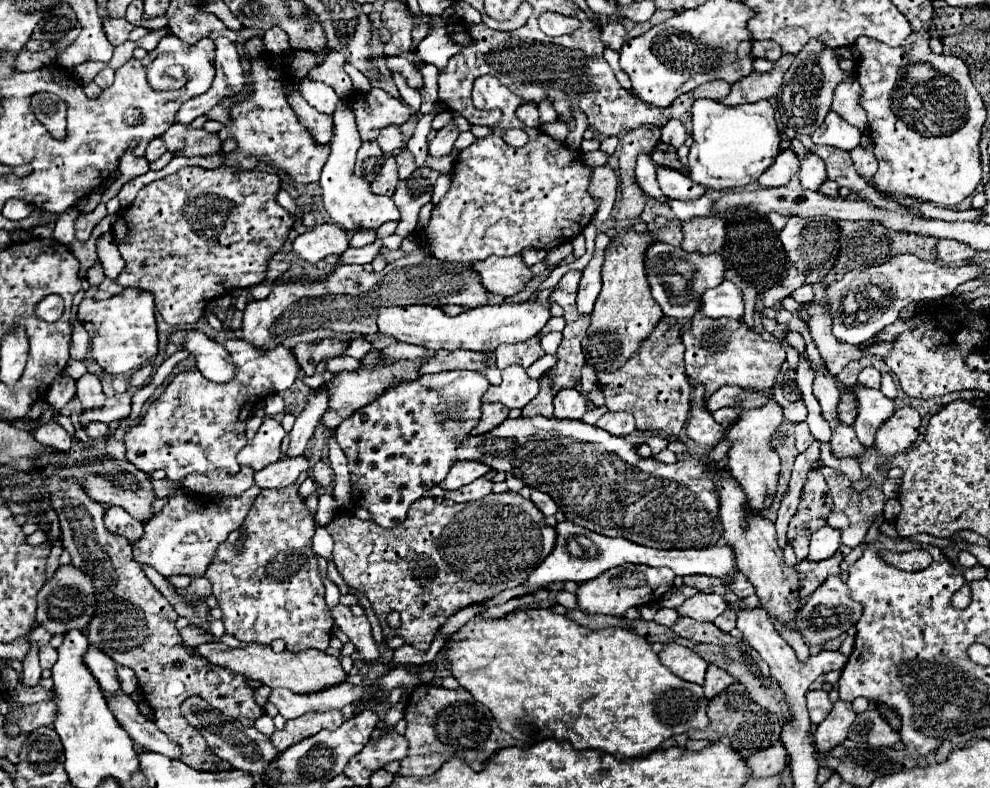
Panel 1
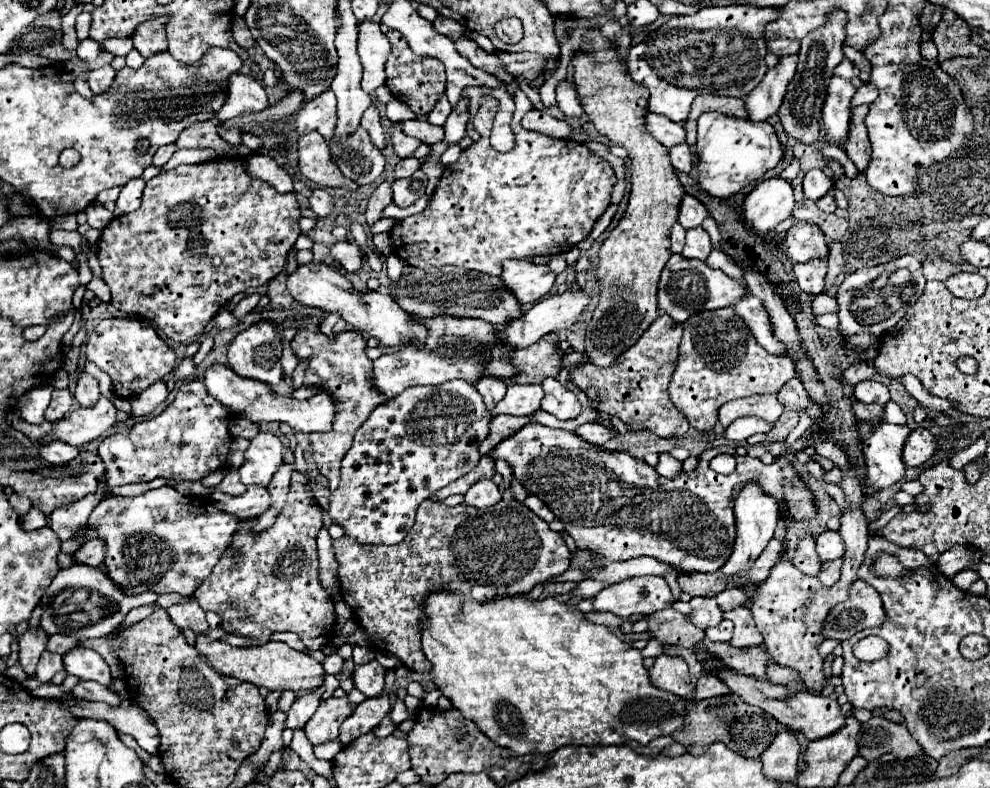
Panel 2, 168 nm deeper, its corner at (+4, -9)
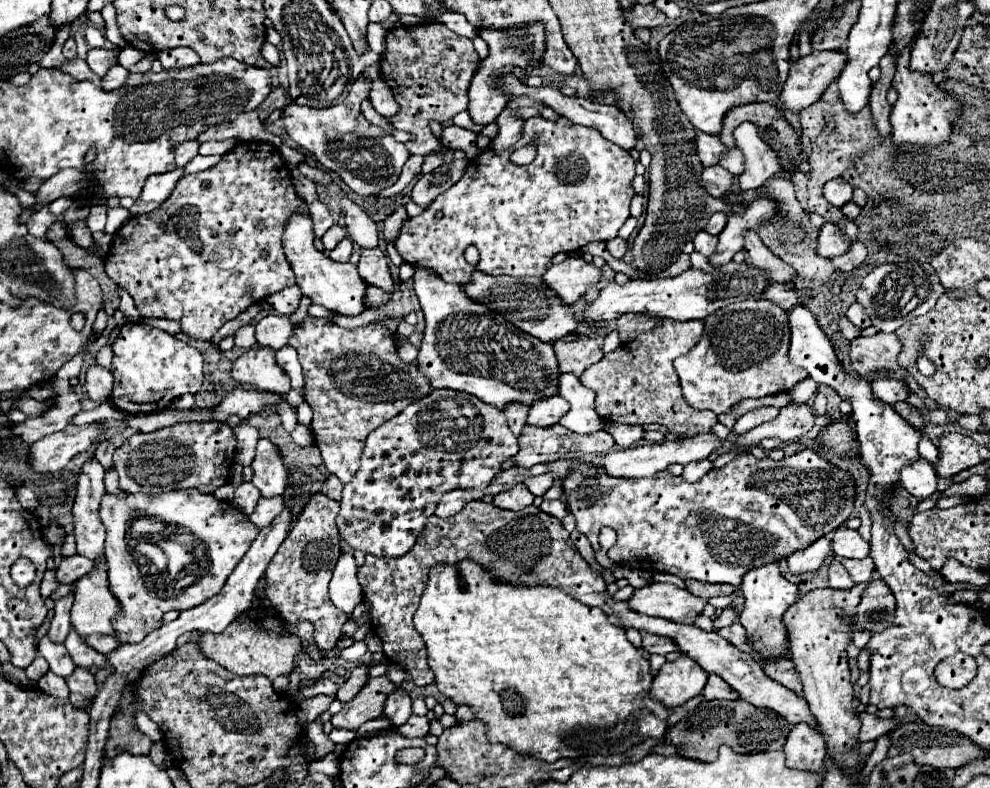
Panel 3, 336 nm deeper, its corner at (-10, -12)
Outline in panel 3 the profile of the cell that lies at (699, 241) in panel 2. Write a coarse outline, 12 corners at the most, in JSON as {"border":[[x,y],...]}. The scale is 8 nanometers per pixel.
{"border":[[706,230],[694,236],[696,252],[706,258],[714,254],[718,236]]}

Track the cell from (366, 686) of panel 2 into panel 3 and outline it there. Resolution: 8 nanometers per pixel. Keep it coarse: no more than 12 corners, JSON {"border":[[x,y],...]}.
{"border":[[394,688],[384,702],[384,714],[400,726],[412,714],[408,692]]}

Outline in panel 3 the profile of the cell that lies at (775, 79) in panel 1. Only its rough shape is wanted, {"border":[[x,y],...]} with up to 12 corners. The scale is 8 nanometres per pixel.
{"border":[[810,52],[792,62],[778,96],[782,112],[820,100],[846,54]]}

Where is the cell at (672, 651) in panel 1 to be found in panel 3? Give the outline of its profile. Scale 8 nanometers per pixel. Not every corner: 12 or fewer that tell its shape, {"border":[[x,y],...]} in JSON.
{"border":[[688,656],[666,662],[650,694],[666,706],[682,706],[708,680]]}

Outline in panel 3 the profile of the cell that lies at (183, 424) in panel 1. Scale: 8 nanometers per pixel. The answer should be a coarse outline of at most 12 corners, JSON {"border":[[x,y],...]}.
{"border":[[224,422],[136,432],[114,452],[120,490],[156,494],[228,482]]}

